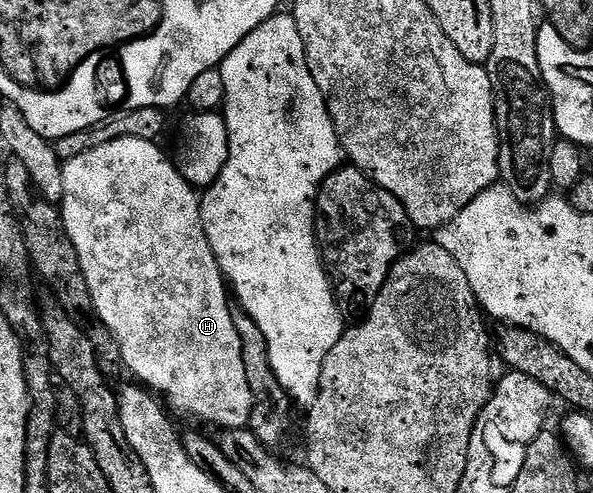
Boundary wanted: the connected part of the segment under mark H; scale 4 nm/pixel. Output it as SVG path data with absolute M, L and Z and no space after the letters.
M124 137L116 141L108 141L108 145L88 149L88 153L80 153L80 157L65 160L62 163L64 181L64 193L60 204L62 220L66 226L68 237L78 254L84 277L88 281L88 289L92 293L92 305L96 309L100 321L104 321L104 325L108 325L108 329L112 329L112 333L120 345L121 366L125 370L127 367L138 378L135 380L139 384L145 385L151 392L157 393L171 408L174 406L182 415L191 415L192 418L199 419L202 423L215 423L215 428L218 429L246 427L250 422L254 402L252 401L252 389L248 389L248 373L244 373L244 353L240 345L240 333L236 333L228 284L212 253L212 245L208 245L208 237L204 233L199 192L191 187L189 181L178 171L175 160L171 156L169 159L158 146L157 142L149 143L143 139Z

